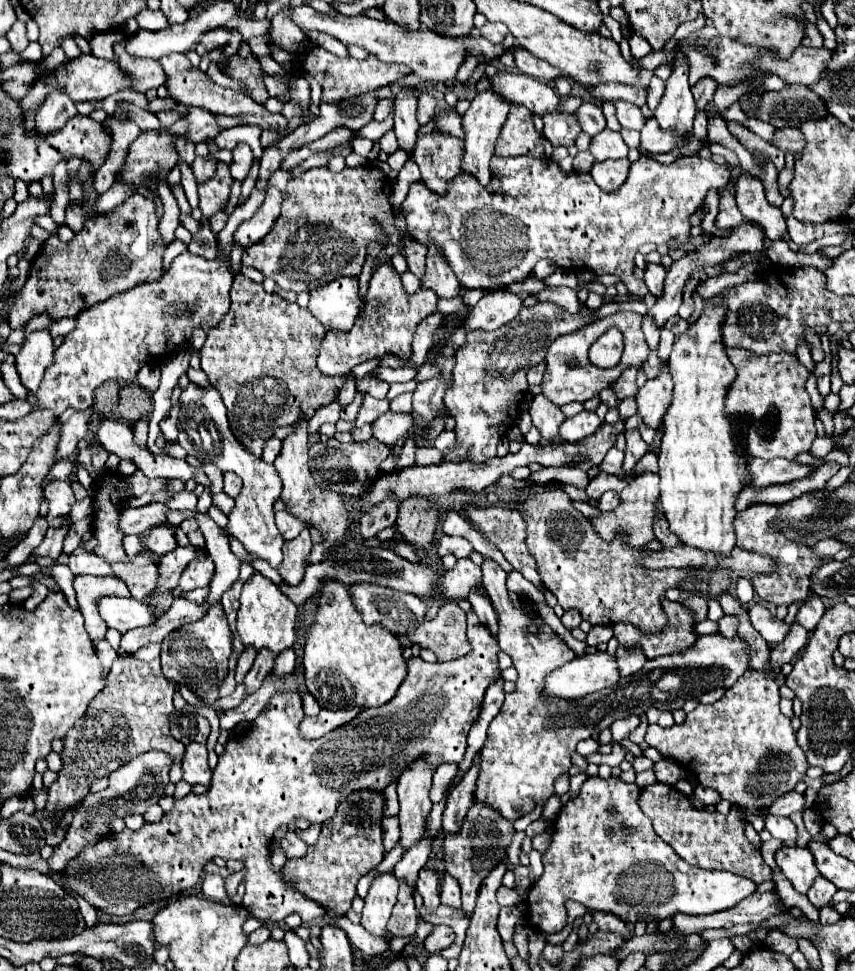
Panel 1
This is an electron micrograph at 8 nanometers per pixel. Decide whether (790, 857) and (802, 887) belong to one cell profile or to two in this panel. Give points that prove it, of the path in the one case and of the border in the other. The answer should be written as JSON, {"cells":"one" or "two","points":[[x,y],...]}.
{"cells":"one","points":[[796,872]]}

